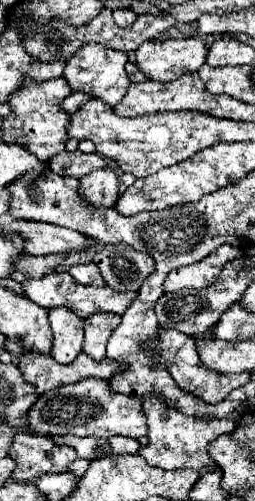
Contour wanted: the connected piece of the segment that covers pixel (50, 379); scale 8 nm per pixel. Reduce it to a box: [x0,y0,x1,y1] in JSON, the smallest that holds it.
[18,353,120,395]

